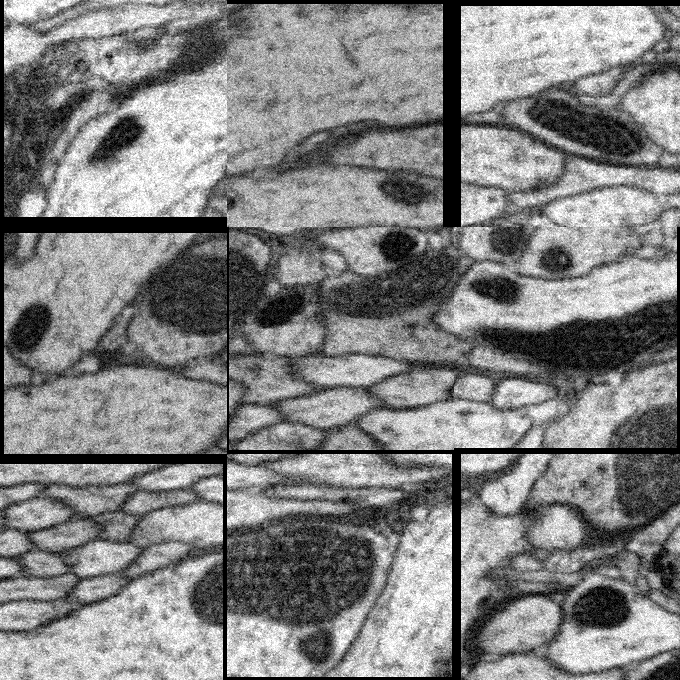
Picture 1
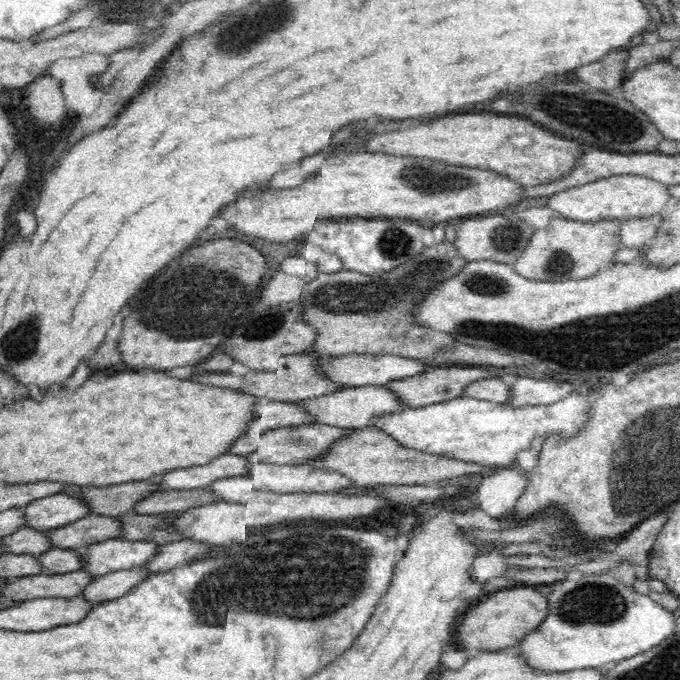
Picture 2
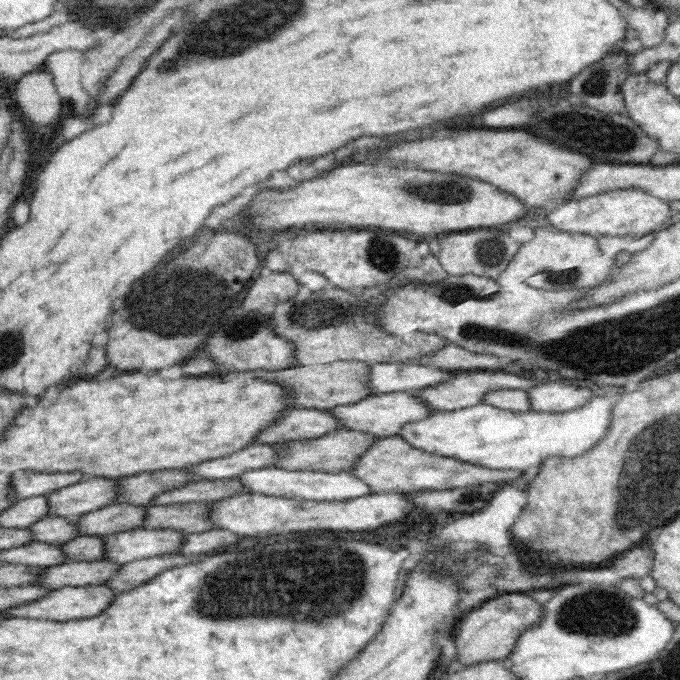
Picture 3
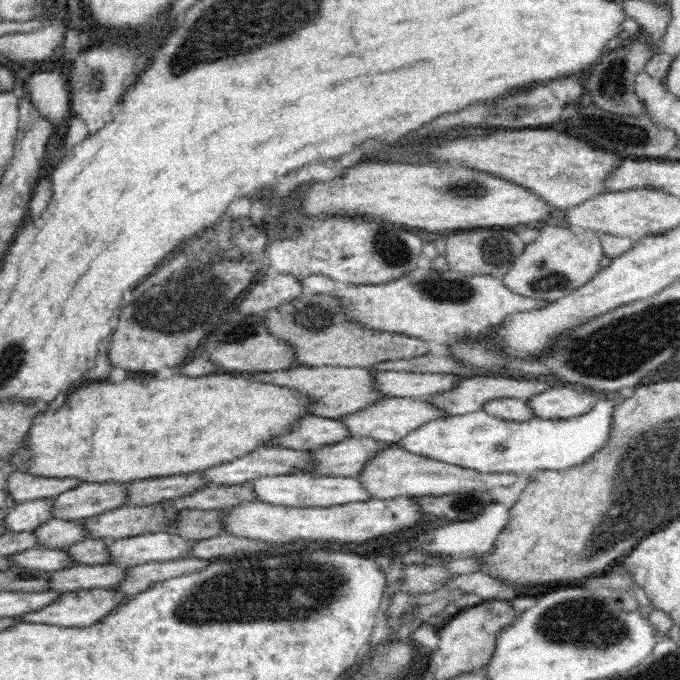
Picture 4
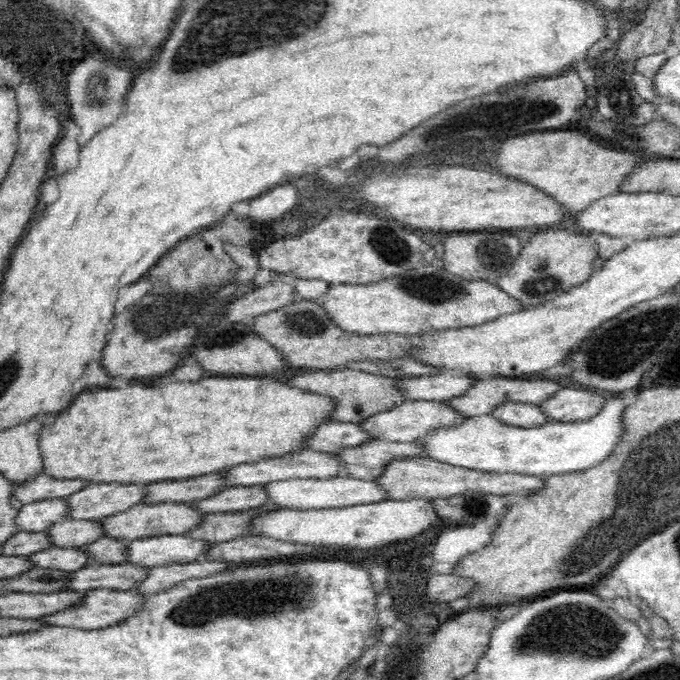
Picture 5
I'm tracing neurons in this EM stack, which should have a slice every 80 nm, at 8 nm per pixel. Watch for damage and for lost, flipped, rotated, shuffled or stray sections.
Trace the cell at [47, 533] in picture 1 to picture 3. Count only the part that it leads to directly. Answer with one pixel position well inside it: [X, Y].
[115, 518]

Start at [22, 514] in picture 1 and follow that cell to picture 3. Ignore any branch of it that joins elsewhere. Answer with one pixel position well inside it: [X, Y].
[78, 500]

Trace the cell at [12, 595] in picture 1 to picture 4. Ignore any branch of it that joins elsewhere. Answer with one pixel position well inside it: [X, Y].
[99, 576]

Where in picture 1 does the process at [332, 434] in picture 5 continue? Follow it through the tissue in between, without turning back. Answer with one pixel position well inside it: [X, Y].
[251, 418]

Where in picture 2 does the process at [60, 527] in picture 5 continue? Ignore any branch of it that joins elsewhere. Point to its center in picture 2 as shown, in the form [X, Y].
[24, 541]

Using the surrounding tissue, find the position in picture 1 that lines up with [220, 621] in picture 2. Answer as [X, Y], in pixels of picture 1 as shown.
[217, 623]

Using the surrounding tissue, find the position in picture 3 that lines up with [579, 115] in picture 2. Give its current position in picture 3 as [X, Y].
[568, 127]

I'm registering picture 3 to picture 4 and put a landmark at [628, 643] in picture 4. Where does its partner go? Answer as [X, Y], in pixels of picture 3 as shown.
[637, 639]

